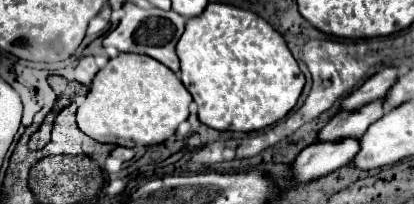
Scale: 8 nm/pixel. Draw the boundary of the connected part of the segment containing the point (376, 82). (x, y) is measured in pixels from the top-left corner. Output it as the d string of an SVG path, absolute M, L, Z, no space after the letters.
M386 67L380 73L372 75L356 91L352 91L348 97L342 99L340 111L356 111L356 109L384 97L388 93L388 89L394 85L396 77L398 77L398 69L394 69L394 67Z

